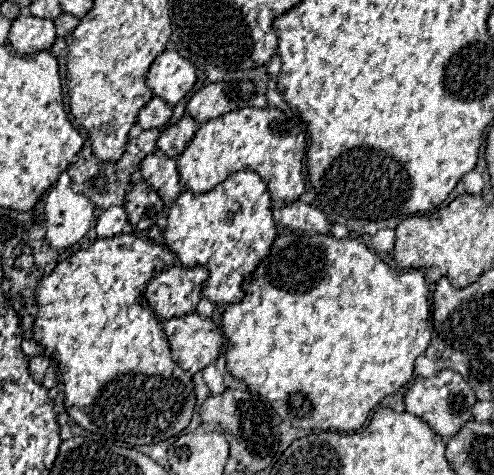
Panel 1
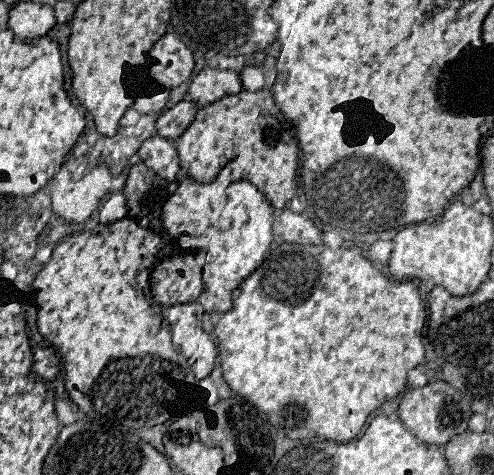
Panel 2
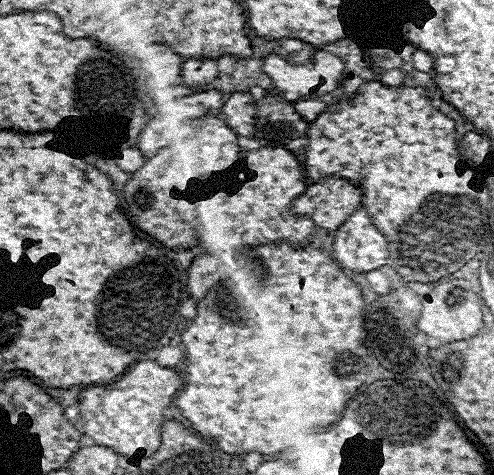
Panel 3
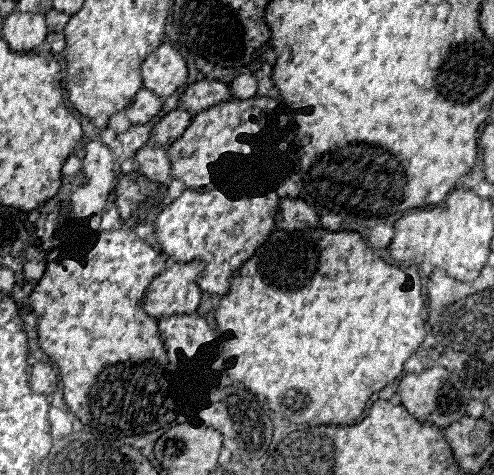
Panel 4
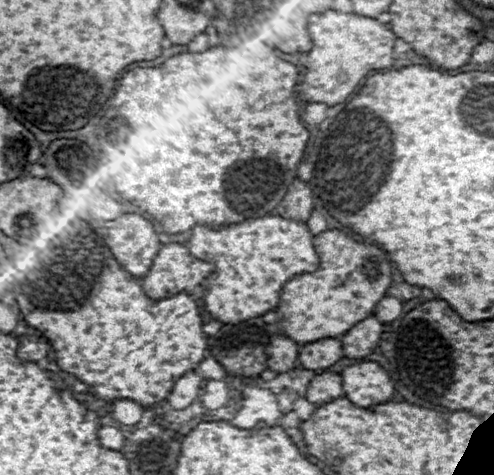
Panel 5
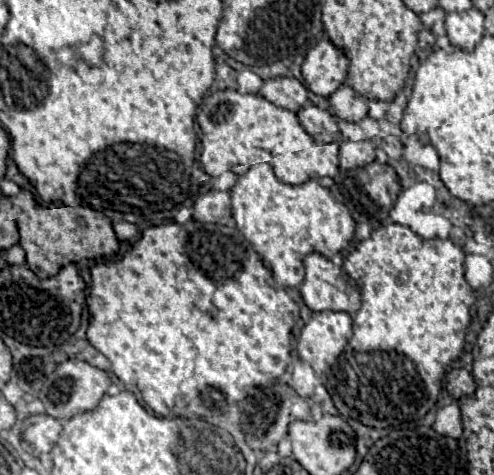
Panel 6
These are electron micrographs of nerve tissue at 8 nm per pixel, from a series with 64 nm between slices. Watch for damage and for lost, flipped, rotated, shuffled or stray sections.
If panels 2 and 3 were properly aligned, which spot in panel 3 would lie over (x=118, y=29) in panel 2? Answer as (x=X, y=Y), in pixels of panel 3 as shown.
(x=164, y=6)

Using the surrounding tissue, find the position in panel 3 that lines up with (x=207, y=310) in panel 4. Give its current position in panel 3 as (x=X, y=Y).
(x=325, y=239)

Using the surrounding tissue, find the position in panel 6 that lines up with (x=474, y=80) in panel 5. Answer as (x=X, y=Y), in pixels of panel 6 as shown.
(x=2, y=108)

